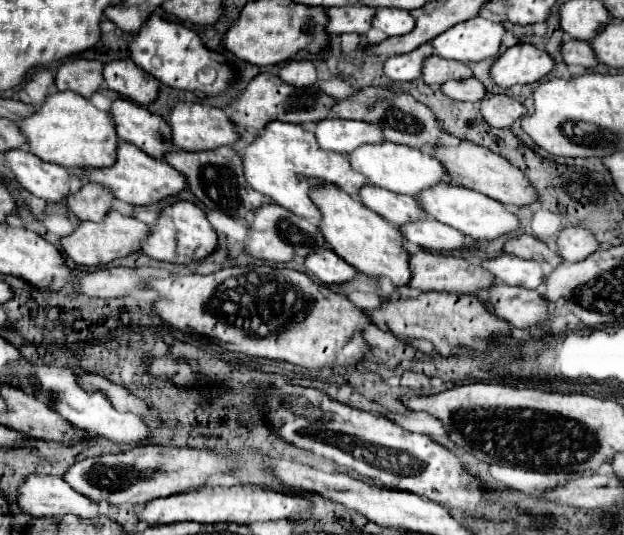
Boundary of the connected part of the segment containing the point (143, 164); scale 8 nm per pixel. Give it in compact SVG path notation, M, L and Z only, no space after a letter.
M119 143L117 163L113 167L109 167L109 169L83 169L83 171L87 173L87 177L91 181L97 181L97 183L109 187L117 199L133 203L133 205L159 203L159 201L165 201L169 197L179 195L187 187L185 175L181 177L181 173L177 169L173 169L169 163L149 157L147 153L133 147L131 143Z

